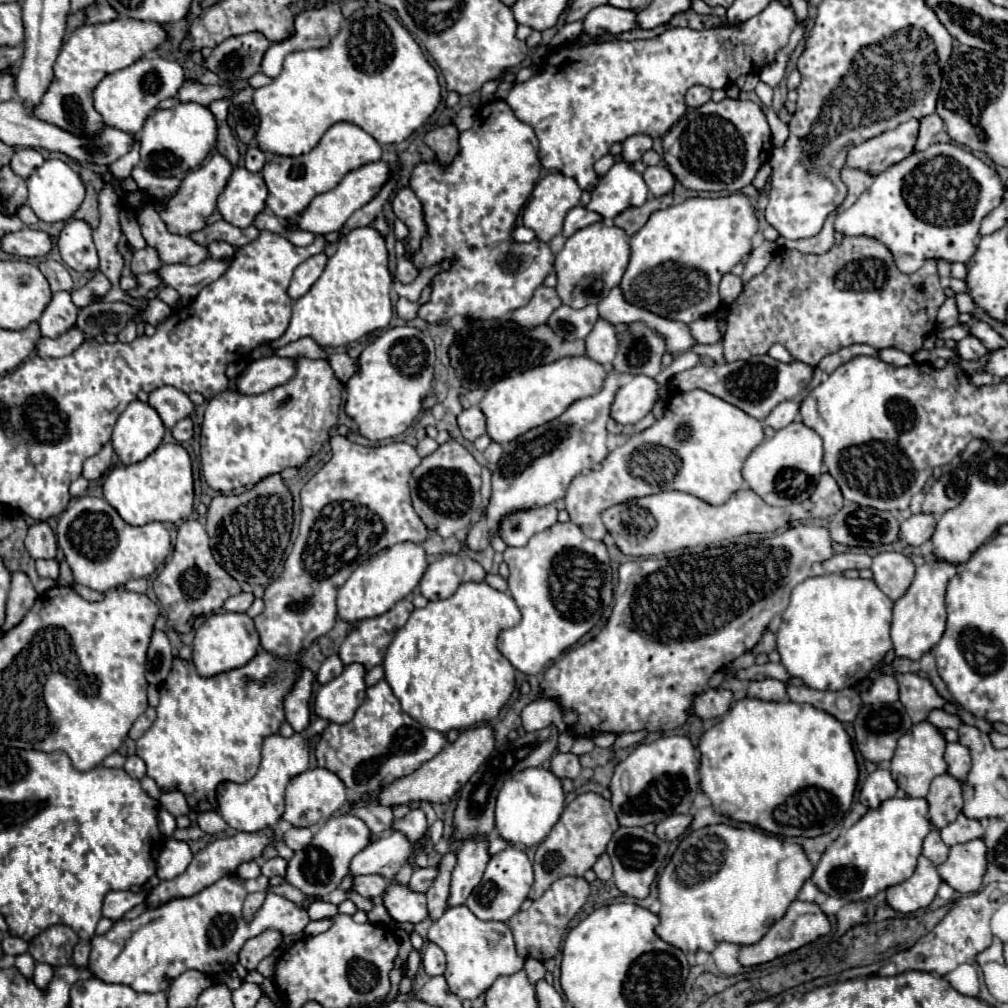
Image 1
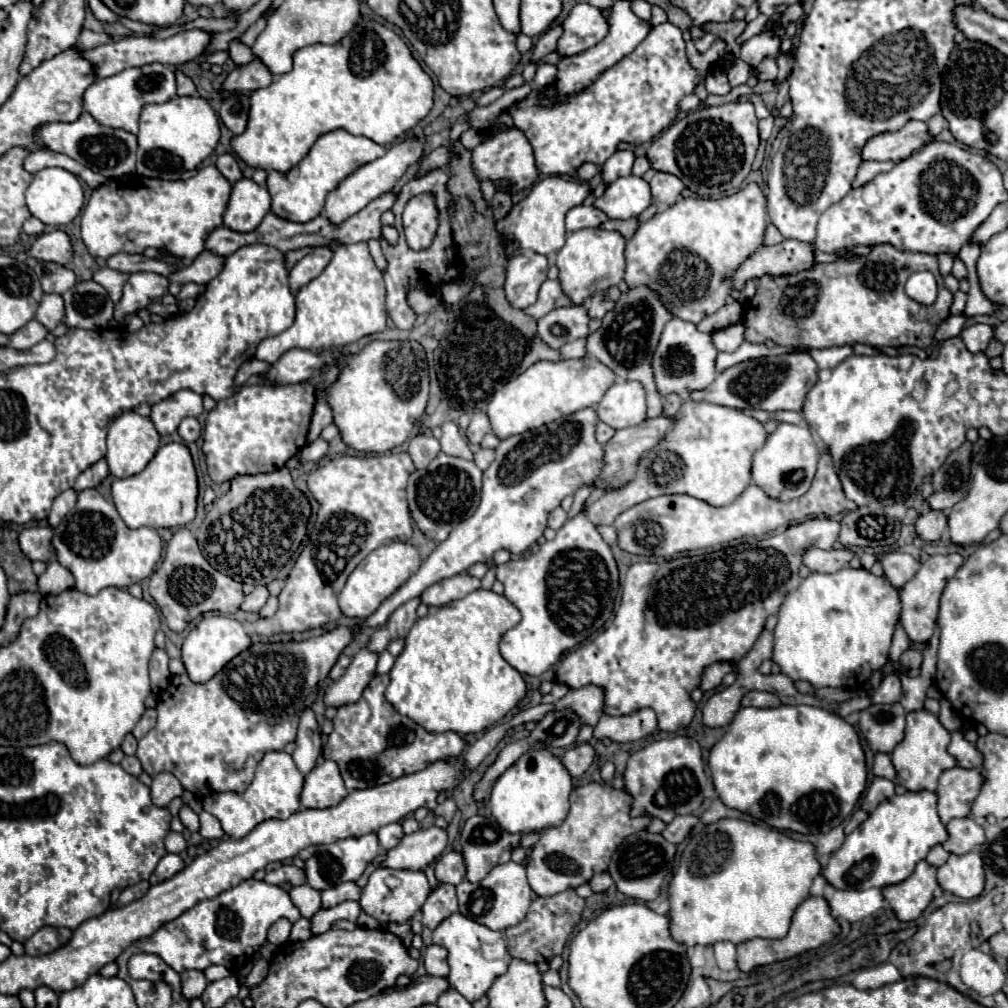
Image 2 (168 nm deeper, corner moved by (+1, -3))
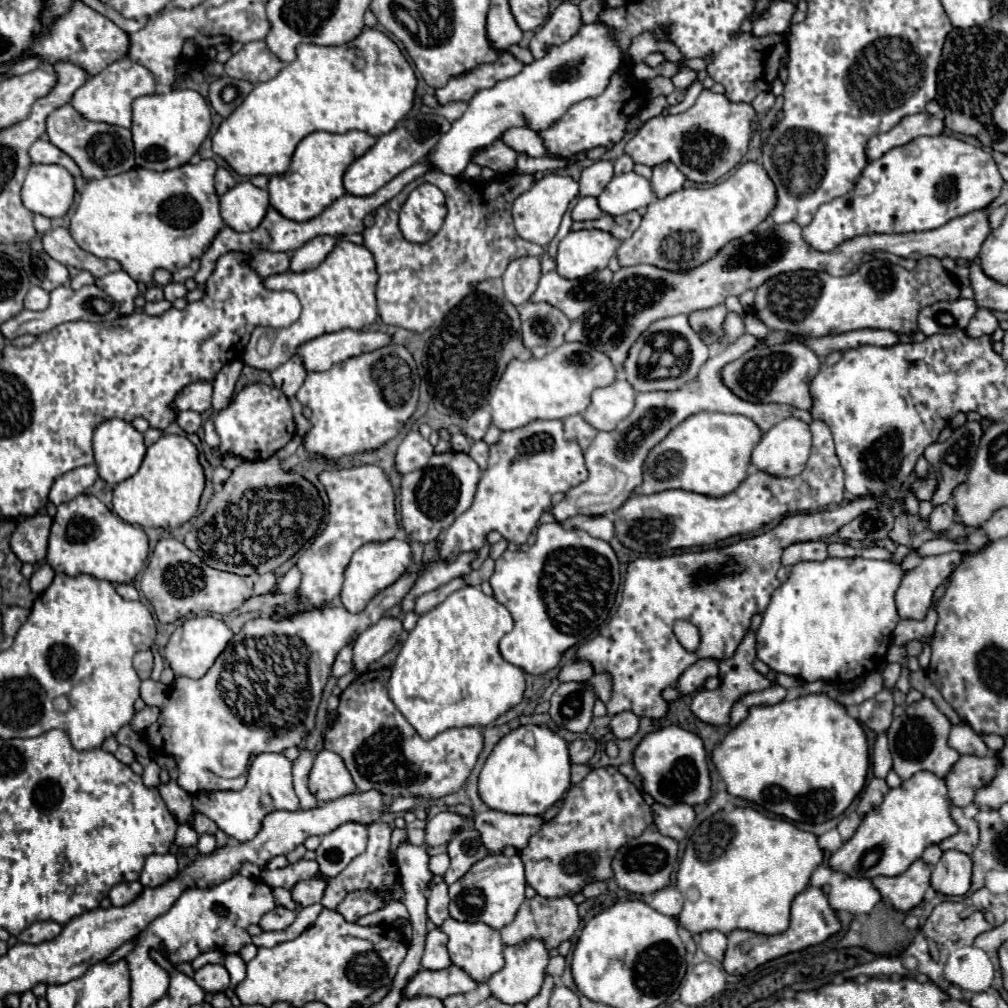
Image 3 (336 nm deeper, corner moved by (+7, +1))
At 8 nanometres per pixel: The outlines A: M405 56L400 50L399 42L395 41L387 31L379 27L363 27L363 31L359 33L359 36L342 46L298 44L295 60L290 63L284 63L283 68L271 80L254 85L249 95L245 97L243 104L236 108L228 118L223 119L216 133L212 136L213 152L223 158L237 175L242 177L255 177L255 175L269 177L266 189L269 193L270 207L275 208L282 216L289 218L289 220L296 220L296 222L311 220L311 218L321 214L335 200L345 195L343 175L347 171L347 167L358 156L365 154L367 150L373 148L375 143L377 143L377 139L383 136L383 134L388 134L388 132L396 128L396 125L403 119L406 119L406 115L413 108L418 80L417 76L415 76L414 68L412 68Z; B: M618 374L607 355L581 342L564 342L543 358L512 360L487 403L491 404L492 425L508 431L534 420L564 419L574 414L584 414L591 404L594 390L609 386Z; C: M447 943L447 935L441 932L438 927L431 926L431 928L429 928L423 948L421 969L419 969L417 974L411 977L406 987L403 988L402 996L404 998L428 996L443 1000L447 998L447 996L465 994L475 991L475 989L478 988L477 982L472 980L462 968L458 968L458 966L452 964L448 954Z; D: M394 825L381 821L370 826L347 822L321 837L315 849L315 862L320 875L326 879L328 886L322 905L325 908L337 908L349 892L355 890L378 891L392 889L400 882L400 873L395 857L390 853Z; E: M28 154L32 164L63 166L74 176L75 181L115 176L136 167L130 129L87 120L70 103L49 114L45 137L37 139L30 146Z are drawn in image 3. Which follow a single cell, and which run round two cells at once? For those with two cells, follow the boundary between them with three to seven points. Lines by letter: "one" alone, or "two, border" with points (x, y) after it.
A: two, border (376, 139), (359, 129), (343, 133), (313, 131), (296, 146), (288, 168), (269, 177)
B: one
C: two, border (451, 964), (443, 969), (421, 969)
D: two, border (368, 826), (365, 848), (336, 876), (326, 879)
E: two, border (44, 137), (71, 158), (80, 169), (84, 179)

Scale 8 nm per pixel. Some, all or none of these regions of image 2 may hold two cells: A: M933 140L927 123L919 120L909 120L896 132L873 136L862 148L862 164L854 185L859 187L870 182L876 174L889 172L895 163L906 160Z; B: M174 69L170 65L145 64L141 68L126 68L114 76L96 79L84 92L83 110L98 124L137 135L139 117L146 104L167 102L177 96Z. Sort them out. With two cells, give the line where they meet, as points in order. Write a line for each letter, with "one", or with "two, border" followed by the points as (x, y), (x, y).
A: two, border (862, 161), (874, 159), (896, 162)
B: one

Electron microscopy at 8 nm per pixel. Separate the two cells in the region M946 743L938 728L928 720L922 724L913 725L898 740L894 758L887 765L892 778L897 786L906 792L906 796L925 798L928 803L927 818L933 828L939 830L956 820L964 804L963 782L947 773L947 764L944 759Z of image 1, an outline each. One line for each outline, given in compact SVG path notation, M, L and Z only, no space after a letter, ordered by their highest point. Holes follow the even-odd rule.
M928 720L922 724L913 725L900 737L894 758L887 767L897 786L906 792L906 796L925 798L932 780L947 772L947 764L944 759L946 743L938 728Z
M947 772L932 780L925 800L928 803L927 818L933 828L941 830L962 812L962 784Z

